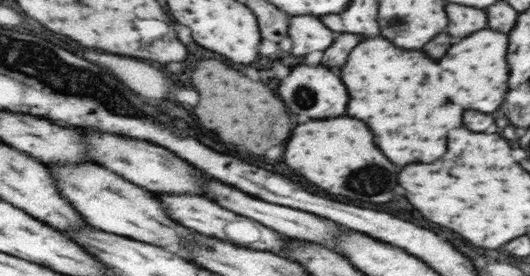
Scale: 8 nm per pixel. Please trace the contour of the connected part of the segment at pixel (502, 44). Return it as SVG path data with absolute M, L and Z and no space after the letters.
M477 30L457 44L453 44L441 62L443 80L449 84L447 98L453 104L459 104L463 110L477 110L477 112L495 112L507 92L507 64L505 64L505 50L507 50L507 36L493 32L493 30Z

